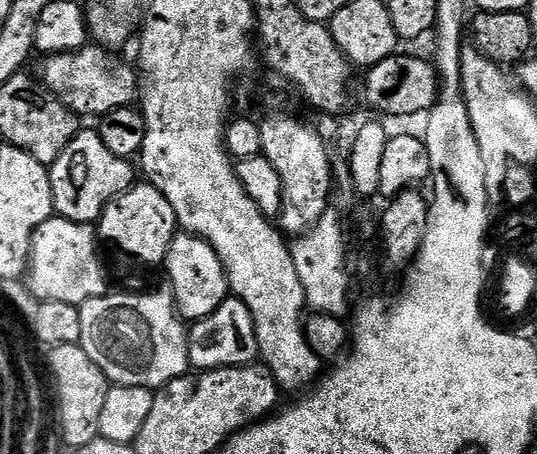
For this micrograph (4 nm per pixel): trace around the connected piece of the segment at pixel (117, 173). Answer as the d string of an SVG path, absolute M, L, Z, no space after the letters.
M81 129L74 140L66 144L62 156L52 162L48 171L53 211L71 222L95 223L113 198L132 189L132 166L129 159L114 156L114 152L110 152L106 144L102 144L95 129Z

